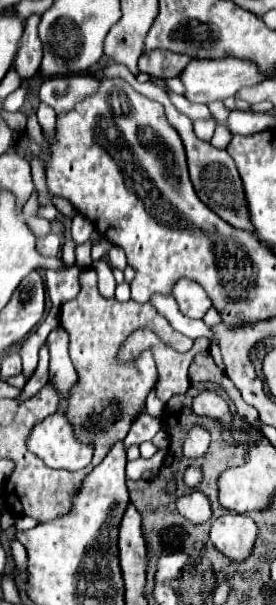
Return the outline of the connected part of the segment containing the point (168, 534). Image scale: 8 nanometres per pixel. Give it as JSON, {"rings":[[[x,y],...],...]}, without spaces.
{"rings":[[[137,479],[137,481],[127,481],[127,487],[129,487],[129,497],[131,497],[131,503],[137,507],[137,511],[143,515],[143,531],[147,535],[147,547],[149,547],[149,561],[153,561],[153,567],[147,567],[147,577],[153,579],[153,573],[157,569],[157,561],[161,555],[167,555],[167,553],[185,553],[189,555],[189,561],[195,559],[205,559],[213,565],[213,571],[219,573],[223,571],[221,567],[223,565],[223,555],[217,553],[217,549],[211,547],[209,543],[209,527],[211,523],[203,523],[203,525],[195,525],[191,521],[187,521],[183,515],[179,515],[175,511],[175,505],[173,505],[173,497],[165,495],[165,489],[161,491],[161,483],[159,481],[143,481],[143,479]]]}

